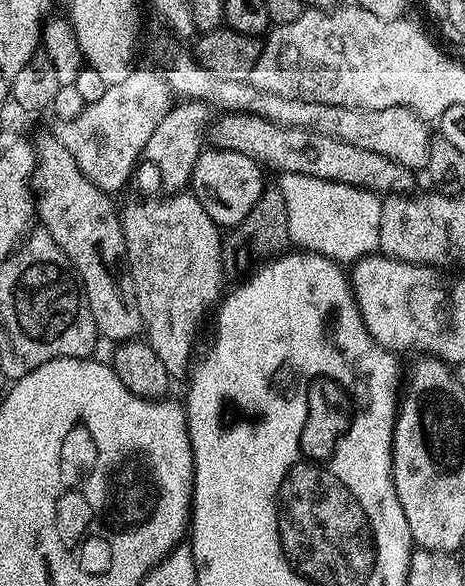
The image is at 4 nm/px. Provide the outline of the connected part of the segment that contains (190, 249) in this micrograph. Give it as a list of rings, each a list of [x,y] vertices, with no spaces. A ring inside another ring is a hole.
[[[172,191],[167,195],[152,195],[147,198],[149,201],[132,201],[128,206],[119,210],[120,226],[124,232],[124,242],[126,243],[126,251],[128,252],[128,266],[130,267],[130,275],[134,279],[134,295],[138,299],[138,311],[142,311],[142,330],[143,336],[146,338],[148,345],[154,347],[154,355],[158,355],[158,359],[162,359],[169,378],[181,379],[187,378],[190,373],[190,366],[193,364],[192,344],[196,341],[196,324],[204,317],[204,312],[211,310],[213,306],[221,300],[222,294],[225,292],[224,286],[224,257],[222,252],[222,229],[214,223],[214,219],[210,219],[210,215],[206,215],[206,211],[202,207],[202,203],[198,203],[198,199],[190,191]]]

